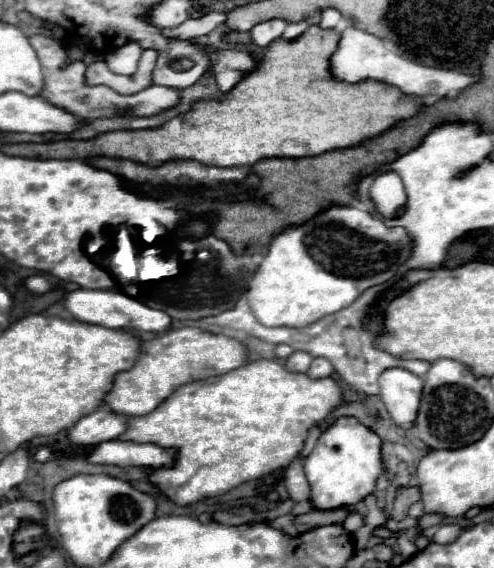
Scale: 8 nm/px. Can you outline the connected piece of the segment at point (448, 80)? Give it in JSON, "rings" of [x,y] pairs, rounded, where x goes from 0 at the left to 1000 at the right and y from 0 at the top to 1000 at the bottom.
{"rings":[[[696,49],[688,53],[688,74],[680,92],[668,99],[668,116],[664,116],[672,137],[680,144],[704,144],[704,148],[725,148],[737,141],[761,141],[781,151],[806,155],[814,165],[838,165],[838,169],[862,169],[862,165],[883,165],[883,169],[915,169],[927,165],[931,158],[947,155],[955,141],[964,141],[960,130],[931,130],[919,123],[903,120],[870,120],[854,113],[838,113],[830,106],[818,106],[789,92],[761,63],[725,53],[725,49]]]}

